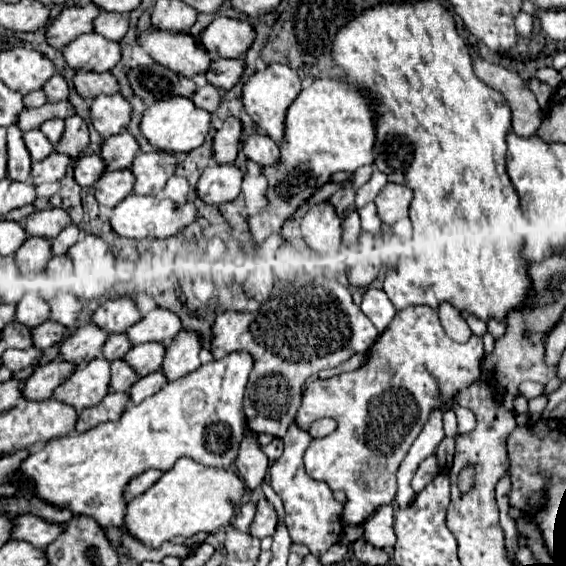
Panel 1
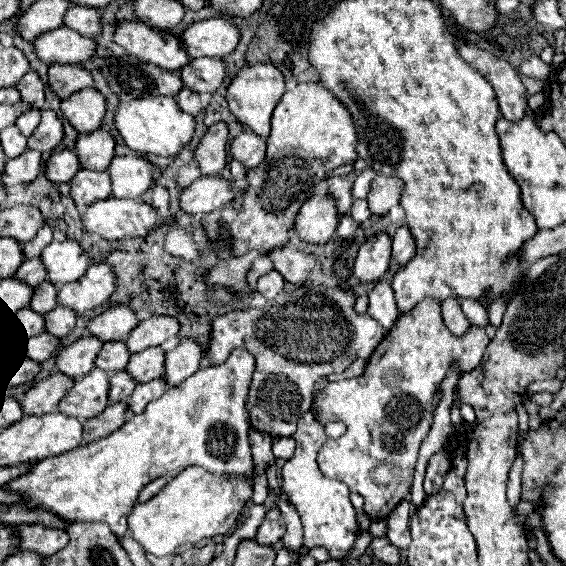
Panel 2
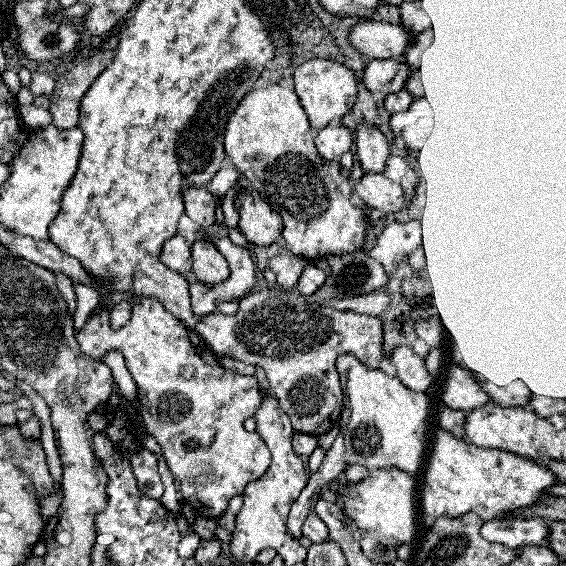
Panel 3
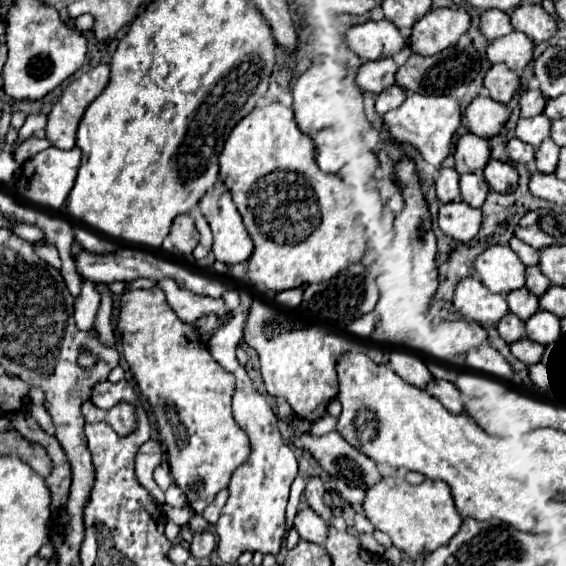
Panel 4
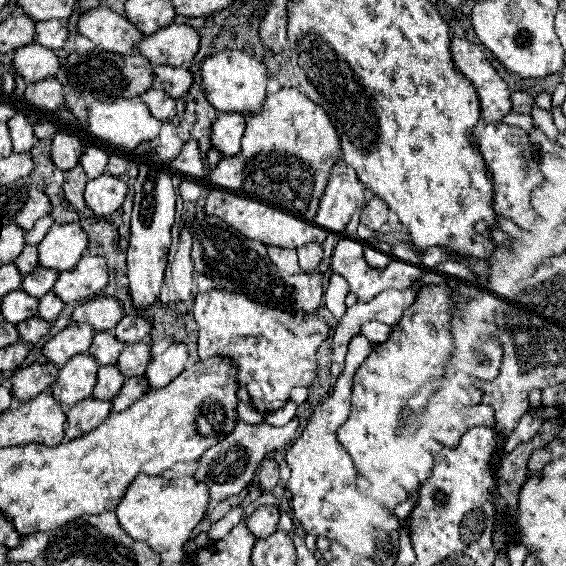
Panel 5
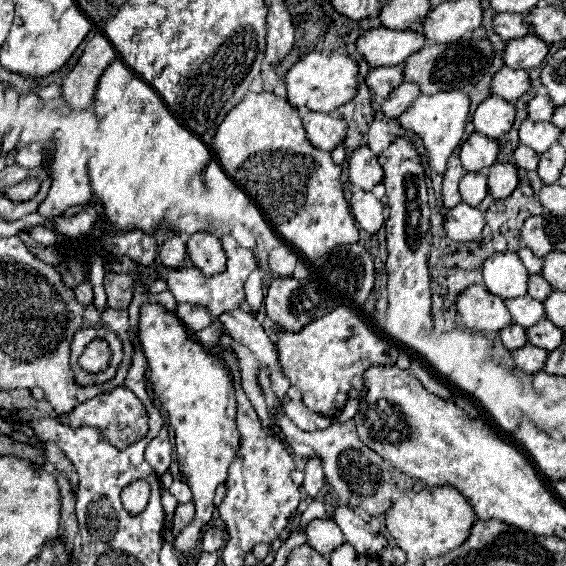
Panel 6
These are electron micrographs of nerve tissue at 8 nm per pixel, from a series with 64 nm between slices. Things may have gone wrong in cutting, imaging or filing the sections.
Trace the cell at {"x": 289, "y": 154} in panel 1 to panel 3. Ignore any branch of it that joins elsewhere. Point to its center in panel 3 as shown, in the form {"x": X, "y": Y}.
{"x": 271, "y": 142}

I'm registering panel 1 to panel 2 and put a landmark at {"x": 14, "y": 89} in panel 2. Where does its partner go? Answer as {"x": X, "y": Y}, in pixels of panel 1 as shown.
{"x": 35, "y": 95}

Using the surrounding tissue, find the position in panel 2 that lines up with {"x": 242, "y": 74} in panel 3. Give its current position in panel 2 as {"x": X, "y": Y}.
{"x": 327, "y": 74}

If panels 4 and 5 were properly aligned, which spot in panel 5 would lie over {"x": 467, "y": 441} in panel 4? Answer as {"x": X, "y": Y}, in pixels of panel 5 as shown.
{"x": 114, "y": 436}

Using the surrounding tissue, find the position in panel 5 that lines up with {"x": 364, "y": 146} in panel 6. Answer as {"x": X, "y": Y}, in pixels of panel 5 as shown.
{"x": 182, "y": 147}

